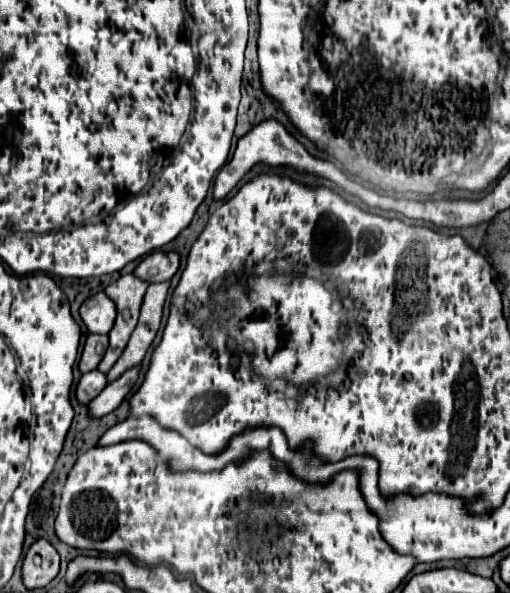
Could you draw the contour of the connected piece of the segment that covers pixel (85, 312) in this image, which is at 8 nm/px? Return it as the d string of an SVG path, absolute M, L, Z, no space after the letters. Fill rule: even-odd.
M99 291L81 305L79 313L89 333L109 333L117 317L117 307L103 291Z

